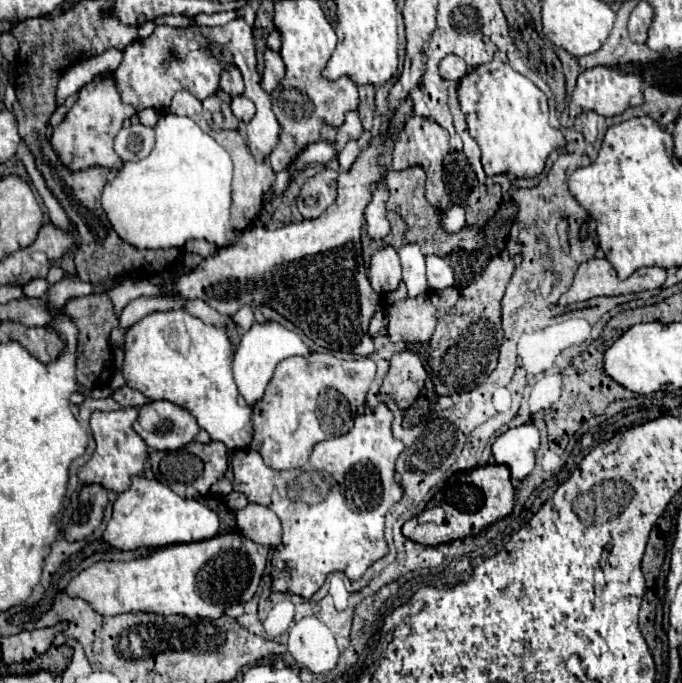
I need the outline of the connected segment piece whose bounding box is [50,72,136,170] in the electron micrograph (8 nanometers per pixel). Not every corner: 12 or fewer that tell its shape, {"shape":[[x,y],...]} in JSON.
{"shape":[[104,72],[50,142],[70,170],[124,162],[114,138],[136,114]]}

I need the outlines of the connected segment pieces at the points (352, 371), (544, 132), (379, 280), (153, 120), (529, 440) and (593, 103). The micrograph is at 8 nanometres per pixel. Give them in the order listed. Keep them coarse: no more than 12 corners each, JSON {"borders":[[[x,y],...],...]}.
{"borders":[[[312,352],[282,360],[252,406],[274,470],[342,436],[376,364]],[[502,52],[460,80],[486,176],[534,178],[566,144]],[[386,246],[372,256],[368,280],[378,294],[402,282],[398,252]],[[154,108],[138,112],[144,126],[154,128],[158,124],[158,112]],[[522,424],[498,436],[492,454],[524,480],[534,468],[538,428]],[[608,66],[578,76],[572,102],[618,116],[644,102],[642,80]]]}

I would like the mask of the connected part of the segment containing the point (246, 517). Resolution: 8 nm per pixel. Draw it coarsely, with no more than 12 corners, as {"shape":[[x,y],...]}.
{"shape":[[260,504],[236,512],[240,532],[256,544],[276,546],[278,516]]}

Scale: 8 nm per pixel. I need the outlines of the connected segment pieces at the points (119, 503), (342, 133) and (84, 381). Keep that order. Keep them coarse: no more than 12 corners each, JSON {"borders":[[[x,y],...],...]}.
{"borders":[[[134,476],[102,538],[122,550],[216,536],[218,516]],[[356,110],[346,114],[338,128],[336,150],[348,140],[356,140],[364,132]],[[106,292],[68,300],[78,326],[80,388],[110,384],[110,332],[118,314]]]}

